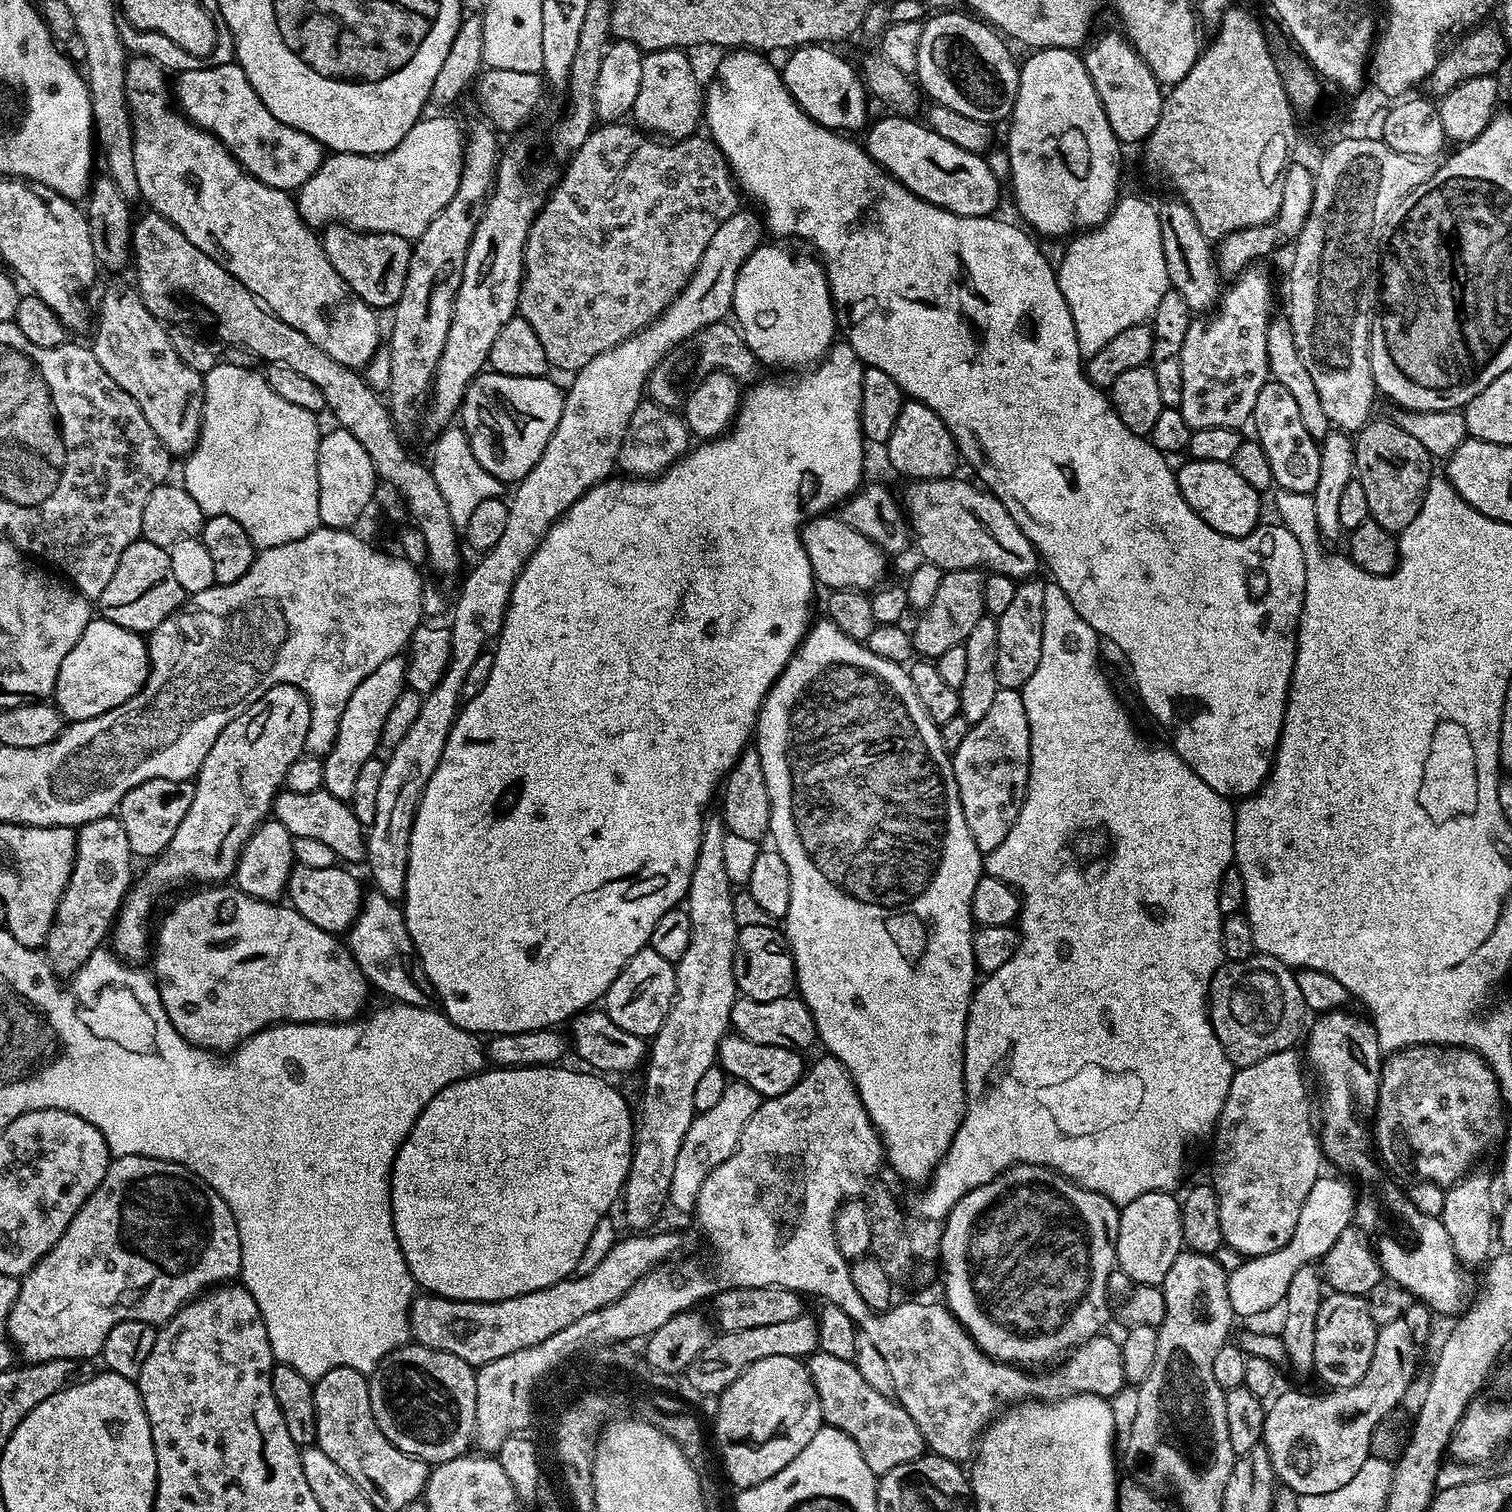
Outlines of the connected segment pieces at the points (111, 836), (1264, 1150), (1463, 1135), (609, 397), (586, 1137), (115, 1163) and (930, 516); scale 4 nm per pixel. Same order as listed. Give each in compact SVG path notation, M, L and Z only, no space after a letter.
M119 815L94 818L94 822L79 825L74 866L46 941L46 959L57 977L75 977L90 954L101 951L103 944L100 943L109 939L124 896L134 883L132 863L130 841L126 839L126 829L122 827Z
M1295 1047L1287 1048L1278 1054L1270 1054L1270 1058L1262 1058L1262 1062L1254 1062L1254 1066L1233 1071L1230 1090L1211 1137L1210 1183L1218 1198L1222 1238L1227 1247L1241 1252L1240 1256L1244 1258L1272 1254L1287 1246L1294 1234L1302 1204L1315 1180L1322 1176L1322 1149L1314 1123L1314 1096L1308 1093L1309 1077L1301 1053L1299 1056L1296 1051Z
M1419 1044L1416 1048L1401 1048L1399 1052L1391 1053L1380 1065L1380 1093L1378 1094L1378 1106L1376 1107L1376 1118L1374 1121L1374 1148L1379 1159L1392 1164L1395 1160L1401 1160L1412 1172L1417 1172L1421 1181L1432 1181L1441 1186L1453 1185L1461 1177L1473 1171L1476 1159L1483 1152L1488 1152L1492 1147L1499 1145L1503 1141L1506 1125L1504 1125L1505 1109L1502 1107L1500 1093L1500 1083L1496 1080L1496 1075L1492 1073L1492 1068L1486 1061L1467 1048L1457 1048L1455 1046L1437 1046L1435 1044Z
M737 210L730 218L726 218L726 222L722 222L722 226L718 226L718 230L714 230L714 238L710 238L710 246L706 246L706 254L702 254L700 265L696 267L686 286L673 298L670 307L661 314L660 319L647 324L642 331L626 338L618 346L590 358L590 362L586 362L586 366L582 366L579 372L571 377L572 385L566 388L562 396L558 426L554 434L550 434L546 450L542 450L542 458L538 458L530 474L526 474L523 480L515 485L516 493L513 494L512 500L507 501L508 517L502 538L498 538L495 546L477 559L480 561L469 570L468 577L460 588L460 597L456 600L456 609L452 612L452 624L450 623L452 645L446 674L442 674L442 682L438 682L438 686L434 686L434 690L430 690L424 696L422 711L419 712L410 731L406 733L406 738L402 738L398 746L391 748L384 760L382 783L378 785L378 810L374 813L374 822L366 832L366 865L368 864L368 872L372 875L374 888L386 898L395 902L403 901L410 854L410 830L414 826L420 799L442 758L446 738L461 707L462 684L466 674L469 673L470 666L474 665L478 657L500 635L500 627L504 625L504 615L508 613L508 603L518 574L522 574L526 562L534 554L534 550L538 550L542 538L550 531L554 521L560 519L566 510L570 510L570 506L574 506L574 502L578 502L582 494L586 494L595 484L601 484L613 475L617 467L618 450L630 426L630 418L636 407L645 399L648 376L656 369L660 359L684 340L698 334L698 330L721 323L731 313L738 270L744 265L749 254L760 247L760 234L764 234L766 230L761 217L753 212Z
M541 1066L538 1068L498 1068L489 1067L483 1072L477 1072L475 1076L467 1076L464 1080L454 1080L450 1086L446 1086L433 1098L422 1110L422 1114L414 1122L410 1134L402 1142L398 1154L392 1163L392 1217L394 1218L394 1230L400 1243L402 1254L406 1258L406 1266L410 1270L413 1281L420 1284L425 1293L435 1294L446 1299L477 1300L480 1303L498 1302L502 1299L518 1298L519 1295L530 1294L531 1291L542 1290L544 1287L554 1286L555 1283L568 1279L579 1269L582 1250L586 1250L586 1242L590 1242L590 1234L594 1234L594 1226L598 1226L600 1220L609 1215L612 1207L617 1207L624 1191L624 1183L630 1170L632 1161L632 1145L634 1143L634 1112L628 1109L628 1100L612 1084L607 1084L605 1077L593 1074L591 1071L575 1072L565 1066Z
M118 1156L109 1163L102 1182L86 1198L82 1210L74 1214L70 1226L58 1238L58 1242L36 1264L33 1264L20 1280L20 1289L14 1306L8 1315L7 1339L18 1349L21 1361L29 1364L50 1362L54 1358L70 1358L71 1360L92 1360L100 1356L102 1346L106 1342L106 1334L118 1326L123 1320L141 1320L147 1324L162 1326L181 1306L189 1300L201 1295L209 1286L224 1286L235 1281L240 1275L242 1266L242 1246L238 1238L238 1226L234 1222L234 1214L230 1214L230 1206L222 1202L219 1194L211 1188L205 1180L193 1174L173 1160L159 1160L149 1156Z
M947 476L937 480L913 480L907 485L909 488L905 490L904 496L902 492L902 507L910 525L911 535L914 537L914 548L924 555L922 557L927 563L940 568L943 573L969 568L987 570L989 573L1006 575L1015 580L1033 577L1037 573L1035 571L1038 566L1040 567L1039 552L1014 522L1014 518L1010 517L1009 511L1004 511L1004 548L1000 548L1000 544L992 536L992 532L984 530L976 522L974 513L970 512L972 504L990 504L992 493L977 486L971 479L969 479L970 481L956 479Z

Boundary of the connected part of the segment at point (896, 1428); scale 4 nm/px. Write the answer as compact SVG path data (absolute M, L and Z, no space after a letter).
M817 1350L807 1357L806 1363L814 1390L818 1390L824 1424L842 1430L842 1434L852 1439L854 1446L862 1450L866 1466L870 1466L877 1478L894 1470L894 1466L902 1466L902 1462L914 1462L925 1455L922 1430L914 1426L914 1418L910 1418L910 1414L906 1414L903 1406L892 1396L884 1396L874 1390L874 1386L870 1386L870 1382L858 1374L853 1361L839 1360L834 1358L834 1354Z

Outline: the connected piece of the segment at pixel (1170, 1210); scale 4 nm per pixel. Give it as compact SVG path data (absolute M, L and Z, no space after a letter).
M1171 1191L1142 1194L1120 1208L1118 1230L1114 1234L1115 1267L1124 1271L1133 1285L1163 1285L1170 1266L1174 1266L1174 1258L1184 1248L1180 1200L1172 1195Z

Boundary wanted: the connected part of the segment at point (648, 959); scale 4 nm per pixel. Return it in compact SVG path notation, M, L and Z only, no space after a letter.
M649 946L638 950L638 954L626 962L618 978L614 978L602 997L602 1011L608 1015L610 1022L622 1026L622 1030L627 1030L629 1034L651 1038L662 1022L666 1022L666 1014L670 1014L675 997L676 970L673 961L662 958L658 950Z

